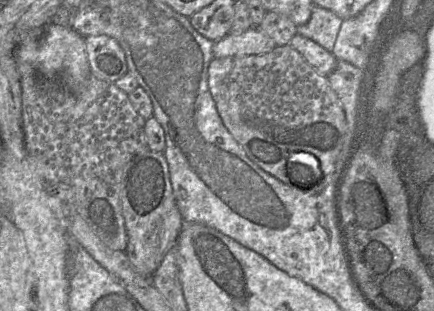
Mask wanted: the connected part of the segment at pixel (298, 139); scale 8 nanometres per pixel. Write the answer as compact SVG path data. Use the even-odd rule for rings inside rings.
M289 44L283 46L276 45L273 50L264 54L214 58L208 67L208 87L223 124L242 147L247 157L262 170L269 173L285 185L299 187L295 181L289 179L286 171L286 162L293 153L305 152L314 155L319 161L322 173L321 182L325 182L325 184L331 183L332 181L336 181L336 184L340 183L341 177L353 150L353 137L350 136L350 130L346 122L343 106L337 94L330 86L327 76L323 76L318 73L292 46Z

